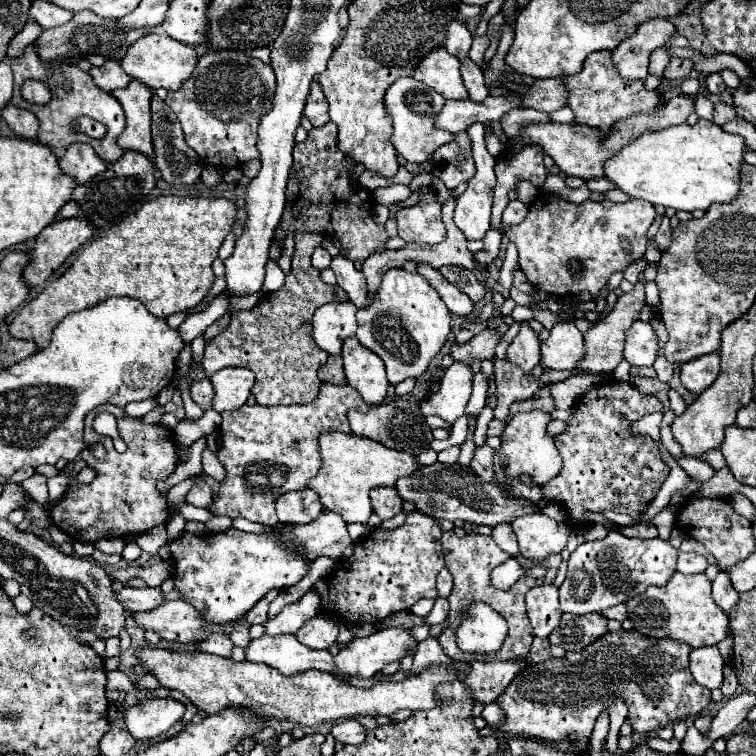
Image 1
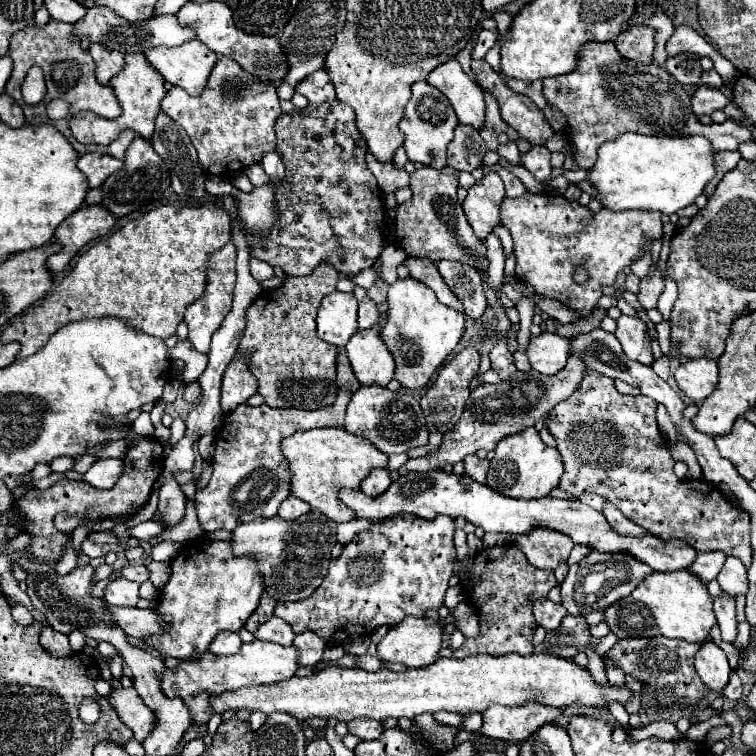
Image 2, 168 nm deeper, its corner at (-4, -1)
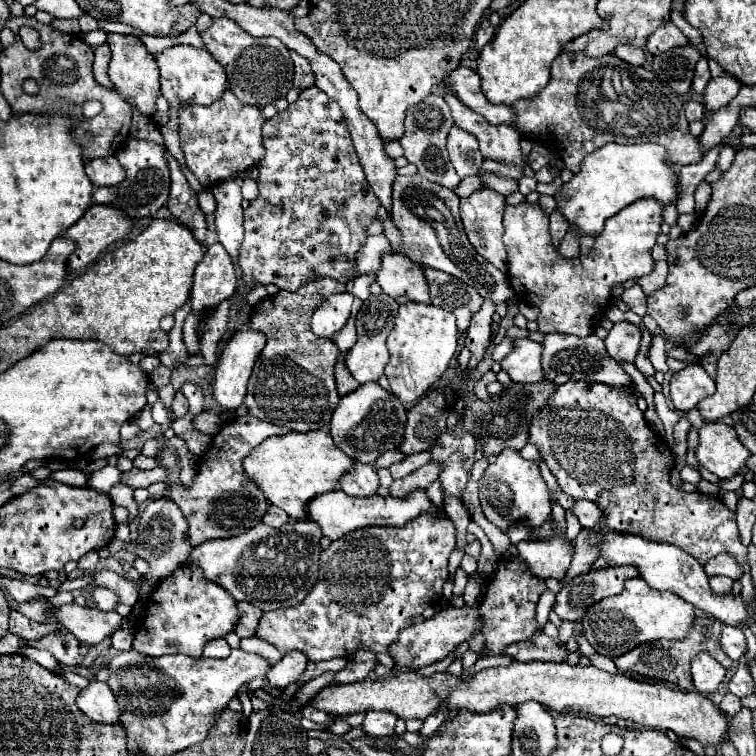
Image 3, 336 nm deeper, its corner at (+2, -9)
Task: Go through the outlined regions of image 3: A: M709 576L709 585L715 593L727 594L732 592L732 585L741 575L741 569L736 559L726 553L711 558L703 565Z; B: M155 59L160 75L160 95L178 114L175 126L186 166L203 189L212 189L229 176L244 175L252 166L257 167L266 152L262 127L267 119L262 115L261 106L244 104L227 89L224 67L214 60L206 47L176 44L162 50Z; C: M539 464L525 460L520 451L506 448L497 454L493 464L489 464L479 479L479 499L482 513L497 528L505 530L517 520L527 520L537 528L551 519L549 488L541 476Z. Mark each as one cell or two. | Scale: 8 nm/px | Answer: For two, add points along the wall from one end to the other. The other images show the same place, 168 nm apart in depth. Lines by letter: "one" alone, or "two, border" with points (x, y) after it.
A: two, border (709, 577), (717, 574), (728, 575), (734, 581)
B: two, border (227, 89), (208, 105), (185, 104), (179, 105), (174, 110)
C: one

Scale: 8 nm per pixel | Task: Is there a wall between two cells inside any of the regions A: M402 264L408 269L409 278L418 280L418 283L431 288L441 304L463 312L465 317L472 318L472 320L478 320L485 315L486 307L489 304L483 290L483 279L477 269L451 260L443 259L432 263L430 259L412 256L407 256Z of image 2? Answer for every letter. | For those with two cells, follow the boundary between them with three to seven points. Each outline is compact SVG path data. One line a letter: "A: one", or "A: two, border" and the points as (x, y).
A: two, border (435, 263), (434, 265), (443, 281), (460, 302), (463, 311)

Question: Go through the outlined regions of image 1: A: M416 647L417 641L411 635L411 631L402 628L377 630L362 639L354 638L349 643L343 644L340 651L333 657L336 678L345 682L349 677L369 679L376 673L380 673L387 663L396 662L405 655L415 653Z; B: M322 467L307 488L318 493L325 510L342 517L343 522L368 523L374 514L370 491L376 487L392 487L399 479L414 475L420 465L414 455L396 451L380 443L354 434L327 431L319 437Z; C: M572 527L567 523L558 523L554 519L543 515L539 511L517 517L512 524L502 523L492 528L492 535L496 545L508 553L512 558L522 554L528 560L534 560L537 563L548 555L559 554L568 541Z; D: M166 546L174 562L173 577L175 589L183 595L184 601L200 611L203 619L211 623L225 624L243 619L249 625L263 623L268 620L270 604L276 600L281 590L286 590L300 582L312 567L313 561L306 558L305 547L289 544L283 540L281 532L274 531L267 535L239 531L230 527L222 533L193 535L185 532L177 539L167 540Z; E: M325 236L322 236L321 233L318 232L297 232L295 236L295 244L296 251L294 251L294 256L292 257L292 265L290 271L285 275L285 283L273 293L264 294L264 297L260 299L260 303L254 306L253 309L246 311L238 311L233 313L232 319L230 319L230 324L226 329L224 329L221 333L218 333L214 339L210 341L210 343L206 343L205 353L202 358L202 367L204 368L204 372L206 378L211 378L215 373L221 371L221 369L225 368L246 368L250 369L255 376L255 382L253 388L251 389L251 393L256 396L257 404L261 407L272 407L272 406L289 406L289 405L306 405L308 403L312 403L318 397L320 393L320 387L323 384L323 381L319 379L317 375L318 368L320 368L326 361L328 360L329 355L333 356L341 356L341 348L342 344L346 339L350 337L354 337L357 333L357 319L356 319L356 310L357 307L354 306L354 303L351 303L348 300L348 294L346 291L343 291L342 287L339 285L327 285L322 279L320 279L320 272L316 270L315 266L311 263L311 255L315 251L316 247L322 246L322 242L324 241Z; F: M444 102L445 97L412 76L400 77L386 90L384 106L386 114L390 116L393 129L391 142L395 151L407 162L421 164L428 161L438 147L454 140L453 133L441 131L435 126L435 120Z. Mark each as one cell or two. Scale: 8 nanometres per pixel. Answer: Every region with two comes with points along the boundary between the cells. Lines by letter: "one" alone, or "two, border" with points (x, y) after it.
A: one
B: one
C: two, border (511, 524), (516, 539), (519, 553)
D: two, border (280, 590), (277, 588), (270, 590), (243, 618)
E: two, border (348, 300), (343, 302), (326, 302), (312, 315), (311, 337), (329, 354)
F: one

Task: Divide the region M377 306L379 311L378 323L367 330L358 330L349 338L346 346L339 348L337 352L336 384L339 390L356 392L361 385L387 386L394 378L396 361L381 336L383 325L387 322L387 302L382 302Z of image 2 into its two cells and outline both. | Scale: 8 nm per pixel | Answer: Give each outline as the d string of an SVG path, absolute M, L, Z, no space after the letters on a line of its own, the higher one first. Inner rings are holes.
M387 302L377 306L378 323L367 330L358 330L345 346L352 371L364 386L371 384L387 386L395 375L394 355L381 336L383 325L387 322Z
M345 347L339 348L336 363L336 384L339 390L356 392L361 384L352 371Z

